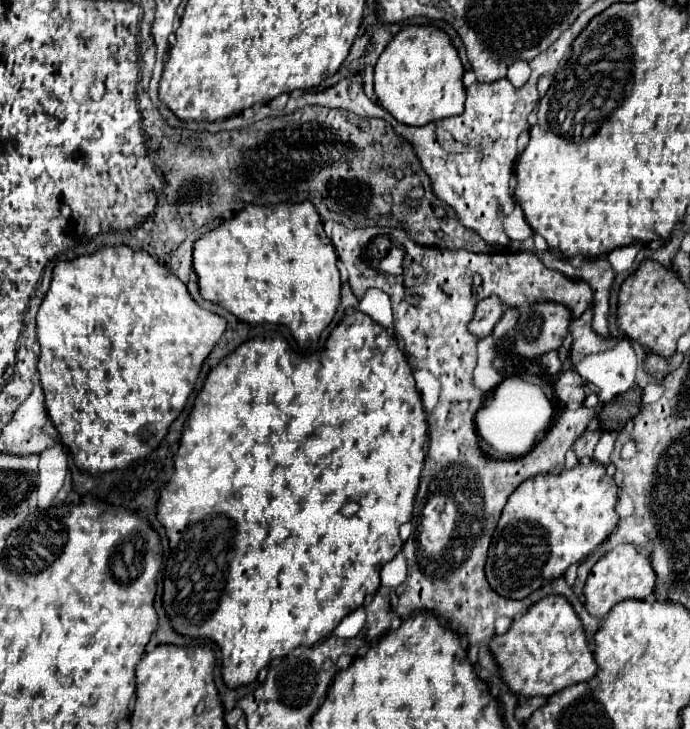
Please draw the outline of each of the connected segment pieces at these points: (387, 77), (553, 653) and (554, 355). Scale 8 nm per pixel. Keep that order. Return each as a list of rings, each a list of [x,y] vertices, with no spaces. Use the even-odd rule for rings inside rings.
[[[408,25],[400,33],[396,33],[394,39],[382,51],[374,67],[374,91],[382,107],[388,113],[392,113],[400,123],[426,125],[428,121],[438,121],[444,117],[460,115],[464,111],[466,91],[464,91],[462,75],[464,75],[464,67],[462,67],[458,49],[454,47],[446,31],[434,25]]]
[[[546,595],[534,603],[520,619],[512,621],[504,635],[496,635],[490,641],[502,677],[508,687],[520,697],[546,695],[580,681],[588,681],[596,675],[596,659],[588,649],[588,639],[578,613],[572,603],[562,595]]]
[[[558,351],[544,353],[544,355],[540,357],[540,361],[542,361],[542,365],[544,365],[548,377],[554,377],[556,373],[562,371],[562,361],[560,361],[560,357],[558,357]]]

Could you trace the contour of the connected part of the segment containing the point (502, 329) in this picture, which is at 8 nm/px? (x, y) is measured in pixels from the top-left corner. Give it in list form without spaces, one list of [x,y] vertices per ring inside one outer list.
[[[506,307],[502,319],[500,319],[498,325],[494,327],[494,337],[500,339],[500,337],[506,335],[510,329],[514,329],[514,325],[516,325],[516,321],[518,321],[518,315],[520,315],[518,309],[514,309],[514,307]]]

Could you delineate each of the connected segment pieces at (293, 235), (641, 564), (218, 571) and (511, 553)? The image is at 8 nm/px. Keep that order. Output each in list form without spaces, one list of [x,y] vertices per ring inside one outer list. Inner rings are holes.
[[[278,203],[278,205],[246,205],[232,219],[222,221],[194,243],[194,271],[198,275],[200,295],[214,301],[236,315],[240,321],[280,323],[290,327],[300,347],[318,343],[320,333],[332,321],[340,303],[340,273],[336,253],[330,245],[318,211],[312,203]]]
[[[634,543],[616,545],[592,567],[592,571],[586,579],[586,587],[584,587],[586,607],[592,615],[604,617],[618,601],[624,601],[630,597],[644,599],[654,591],[654,587],[656,587],[656,571],[652,569],[650,557],[640,553]]]
[[[350,311],[348,315],[344,315],[344,319],[338,323],[338,327],[330,333],[328,341],[326,341],[326,347],[314,355],[314,361],[298,355],[296,351],[290,349],[288,341],[282,337],[282,335],[276,335],[276,337],[256,337],[256,339],[248,339],[244,341],[236,351],[232,351],[228,357],[224,357],[210,373],[208,373],[208,379],[202,387],[202,393],[198,395],[196,403],[194,403],[194,409],[184,425],[184,431],[182,431],[182,439],[180,439],[180,447],[178,447],[178,453],[176,453],[176,459],[174,459],[174,475],[172,475],[172,481],[168,481],[168,485],[164,487],[164,493],[160,493],[160,501],[158,501],[158,519],[160,523],[164,525],[166,533],[168,533],[168,539],[170,539],[170,549],[172,549],[172,557],[168,559],[168,565],[166,565],[166,571],[164,571],[164,607],[166,607],[166,613],[170,615],[170,621],[172,621],[172,627],[186,635],[186,637],[208,637],[212,641],[216,641],[220,645],[220,651],[222,651],[222,677],[226,681],[228,687],[240,687],[240,685],[248,685],[256,679],[256,675],[260,673],[262,667],[266,667],[272,659],[276,657],[284,657],[288,655],[296,645],[300,643],[306,643],[306,645],[314,645],[318,643],[318,639],[330,635],[334,631],[334,627],[342,621],[342,617],[346,617],[350,611],[358,609],[364,605],[366,601],[366,595],[374,595],[380,587],[380,571],[382,567],[394,559],[394,555],[402,549],[402,539],[398,535],[398,527],[408,523],[412,519],[412,505],[414,505],[414,495],[418,491],[418,483],[420,483],[420,471],[422,471],[422,465],[424,465],[424,443],[428,439],[428,413],[422,405],[422,395],[416,387],[416,381],[414,381],[414,371],[408,363],[408,357],[406,353],[398,347],[396,343],[396,337],[392,337],[388,333],[386,327],[382,327],[380,323],[372,321],[366,313],[362,311]],[[348,501],[356,501],[360,503],[360,509],[358,513],[354,513],[352,517],[344,517],[340,513],[342,505],[348,503]]]
[[[594,459],[580,461],[572,469],[562,469],[558,475],[534,475],[526,479],[508,499],[498,527],[492,535],[492,545],[486,561],[486,577],[492,589],[510,599],[524,599],[548,581],[554,581],[566,573],[566,569],[588,553],[592,553],[618,525],[616,513],[618,485],[608,475],[608,465]]]

